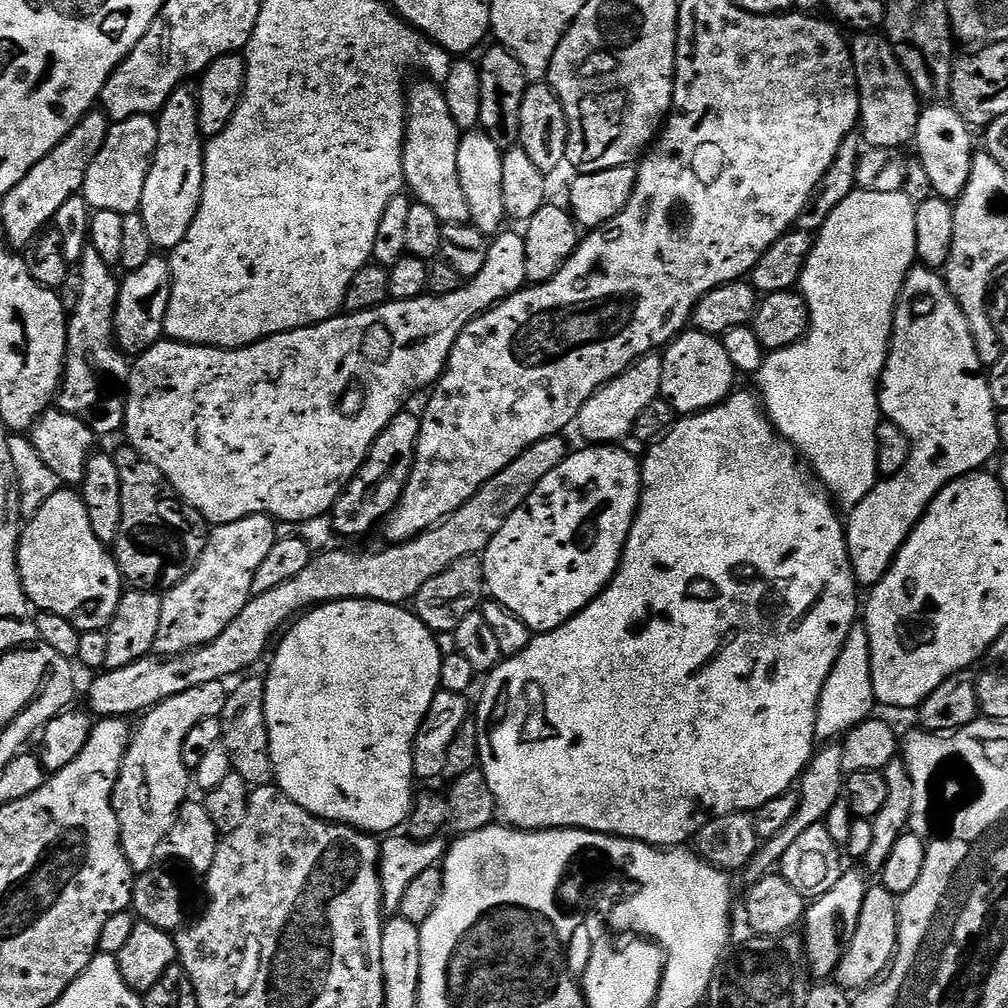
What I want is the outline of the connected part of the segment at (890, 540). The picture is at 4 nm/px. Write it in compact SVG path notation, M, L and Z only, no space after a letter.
M923 266L913 267L904 279L896 311L892 314L892 339L878 389L881 413L904 431L912 444L912 453L898 475L881 479L870 494L866 494L866 498L847 513L848 557L857 585L876 585L892 567L892 561L916 529L918 521L924 517L932 499L952 480L983 469L987 465L984 463L998 452L998 409L992 400L985 372L986 366L978 358L970 326L958 302L950 294L943 275Z

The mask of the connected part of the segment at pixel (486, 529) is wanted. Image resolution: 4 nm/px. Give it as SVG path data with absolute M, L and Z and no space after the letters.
M563 435L547 436L534 442L534 446L530 446L521 456L514 458L514 462L510 462L510 466L506 466L506 470L494 474L494 478L490 478L490 482L482 485L474 494L474 498L466 501L454 515L449 516L436 527L429 528L427 532L417 536L414 540L405 540L403 544L384 546L381 552L360 553L325 550L319 553L308 563L306 570L302 570L302 574L298 574L298 578L290 578L290 582L282 582L282 586L274 586L274 590L266 590L266 594L253 596L247 606L240 611L238 618L234 618L234 622L230 622L230 626L226 626L226 630L222 630L222 634L218 634L218 638L214 638L214 642L203 644L192 652L184 652L181 656L155 658L156 660L152 660L153 658L135 660L130 662L130 666L109 668L93 675L96 677L93 678L92 685L88 688L87 711L96 718L133 718L132 716L136 715L139 717L149 708L155 708L162 701L169 700L170 697L182 694L186 690L206 686L210 682L227 681L227 676L237 675L236 677L239 677L241 674L252 670L247 670L247 668L254 667L263 658L268 643L270 643L269 648L273 643L272 635L276 631L279 633L293 618L299 617L305 610L311 610L321 604L331 604L333 600L377 600L383 604L404 606L415 601L418 590L422 590L422 586L426 586L426 582L430 582L430 578L442 574L442 570L454 566L454 562L458 562L462 558L483 553L488 543L494 538L494 534L498 534L498 530L502 530L502 526L508 521L510 514L514 514L514 510L527 504L534 486L538 486L538 482L542 482L542 478L546 478L546 474L550 474L550 470L554 470L554 466L558 466L568 457L570 445L564 439Z

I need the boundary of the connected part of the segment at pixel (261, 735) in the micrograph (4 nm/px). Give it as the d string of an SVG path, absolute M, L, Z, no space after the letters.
M249 675L249 680L241 679L236 689L228 692L224 712L218 717L222 726L222 743L230 754L233 772L237 772L252 788L261 788L276 779L274 762L270 758L270 734L266 726L264 709L265 681Z

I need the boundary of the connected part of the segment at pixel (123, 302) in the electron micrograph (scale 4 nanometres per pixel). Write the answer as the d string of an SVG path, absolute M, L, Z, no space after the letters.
M154 254L146 262L146 266L138 266L138 270L127 273L120 280L120 293L114 314L114 330L116 345L129 358L142 355L150 350L164 336L166 310L172 297L172 265L163 255Z

